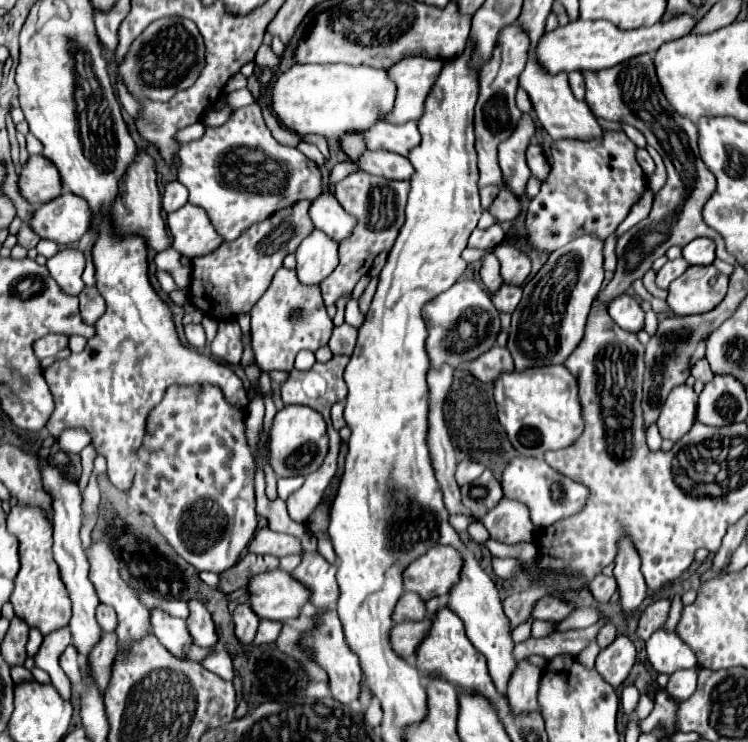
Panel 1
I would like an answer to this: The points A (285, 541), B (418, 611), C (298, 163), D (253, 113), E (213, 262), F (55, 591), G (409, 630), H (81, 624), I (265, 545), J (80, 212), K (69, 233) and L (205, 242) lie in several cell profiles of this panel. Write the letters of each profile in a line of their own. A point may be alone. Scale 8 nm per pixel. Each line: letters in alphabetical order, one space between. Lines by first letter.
A I
B
C D
E
F
G
H
J K
L

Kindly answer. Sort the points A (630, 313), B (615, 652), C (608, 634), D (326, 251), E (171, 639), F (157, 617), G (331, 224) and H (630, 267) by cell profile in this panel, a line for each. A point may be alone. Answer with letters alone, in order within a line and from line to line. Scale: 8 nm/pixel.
A
B
C
D
E F
G
H

